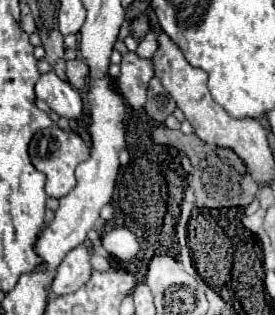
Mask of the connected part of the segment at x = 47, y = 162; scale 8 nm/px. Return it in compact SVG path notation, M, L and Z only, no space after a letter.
M56 124L40 130L34 134L30 142L30 160L32 164L46 174L46 194L52 198L62 198L66 196L74 186L76 186L76 166L80 162L86 162L90 158L90 148L84 144L84 140L76 132L64 132Z

